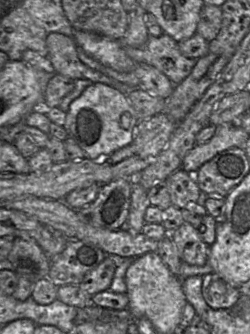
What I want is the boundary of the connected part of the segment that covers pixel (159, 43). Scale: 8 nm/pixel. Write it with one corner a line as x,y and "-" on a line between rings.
168,34
151,36
143,47
125,47
127,55
138,63
157,68
175,85
183,82
192,72
197,60
184,56
179,43

